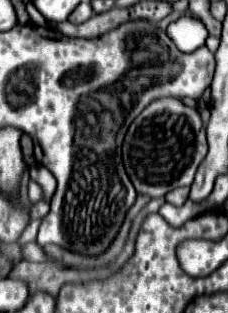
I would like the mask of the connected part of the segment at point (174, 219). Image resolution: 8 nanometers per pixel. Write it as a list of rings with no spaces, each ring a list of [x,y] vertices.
[[[165,203],[161,209],[159,209],[159,215],[163,215],[163,219],[167,223],[171,223],[173,227],[181,227],[185,221],[189,221],[191,217],[197,215],[197,209],[193,207],[193,203],[185,203],[183,207],[173,207],[169,203]]]

